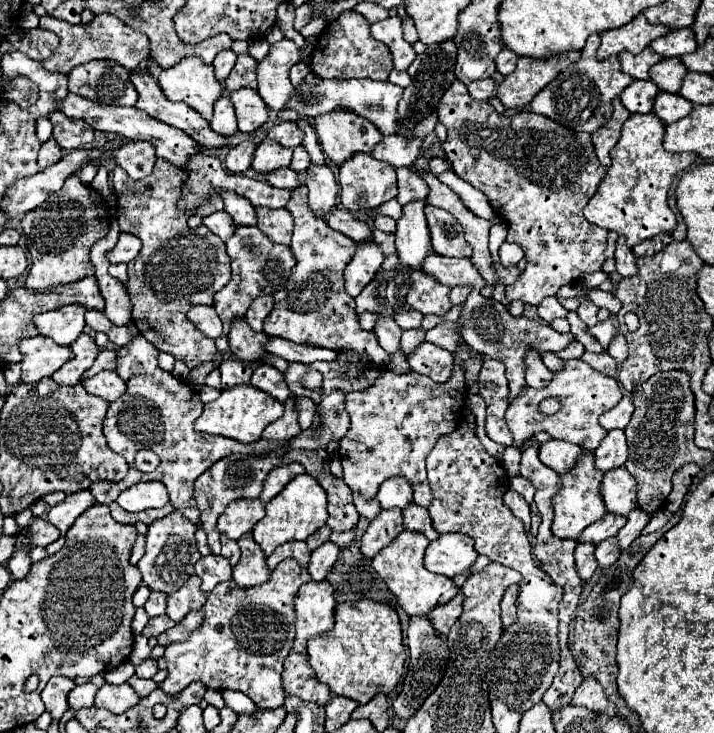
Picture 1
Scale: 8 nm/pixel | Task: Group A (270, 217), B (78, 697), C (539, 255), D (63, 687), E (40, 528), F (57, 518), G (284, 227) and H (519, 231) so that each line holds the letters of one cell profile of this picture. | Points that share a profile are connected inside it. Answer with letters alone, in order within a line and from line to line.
A G
B
C H
D
E
F

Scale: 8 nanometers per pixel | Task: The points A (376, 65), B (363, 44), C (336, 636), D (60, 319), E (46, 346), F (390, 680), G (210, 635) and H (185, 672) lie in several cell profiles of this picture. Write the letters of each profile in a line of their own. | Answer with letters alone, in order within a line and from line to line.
A B
C F
D
E
G H

